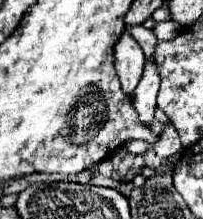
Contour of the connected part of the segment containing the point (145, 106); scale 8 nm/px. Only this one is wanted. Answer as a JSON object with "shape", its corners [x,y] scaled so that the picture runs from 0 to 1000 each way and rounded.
{"shape":[[[719,269],[709,297],[709,342],[650,434],[650,470],[680,498],[690,553],[709,571],[749,562],[759,498],[768,498],[768,425],[788,397],[788,342],[778,342],[778,297],[749,269]]]}

